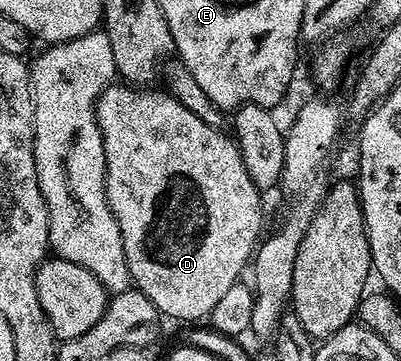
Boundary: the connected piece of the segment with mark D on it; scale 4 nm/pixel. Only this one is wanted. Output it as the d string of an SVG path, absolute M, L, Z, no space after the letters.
M111 84L98 97L98 105L94 114L98 117L98 127L104 140L104 160L106 161L106 199L112 216L116 216L116 224L120 228L120 236L124 240L124 256L128 260L128 268L133 285L158 309L159 315L179 318L186 324L194 324L199 320L209 319L216 303L224 297L224 292L232 288L243 277L244 271L251 265L256 247L263 237L262 232L262 198L258 186L252 184L252 176L248 176L248 168L244 168L244 160L240 156L233 137L226 138L219 127L204 124L200 116L188 112L180 100L173 98L169 92L155 88L135 88L130 84Z

